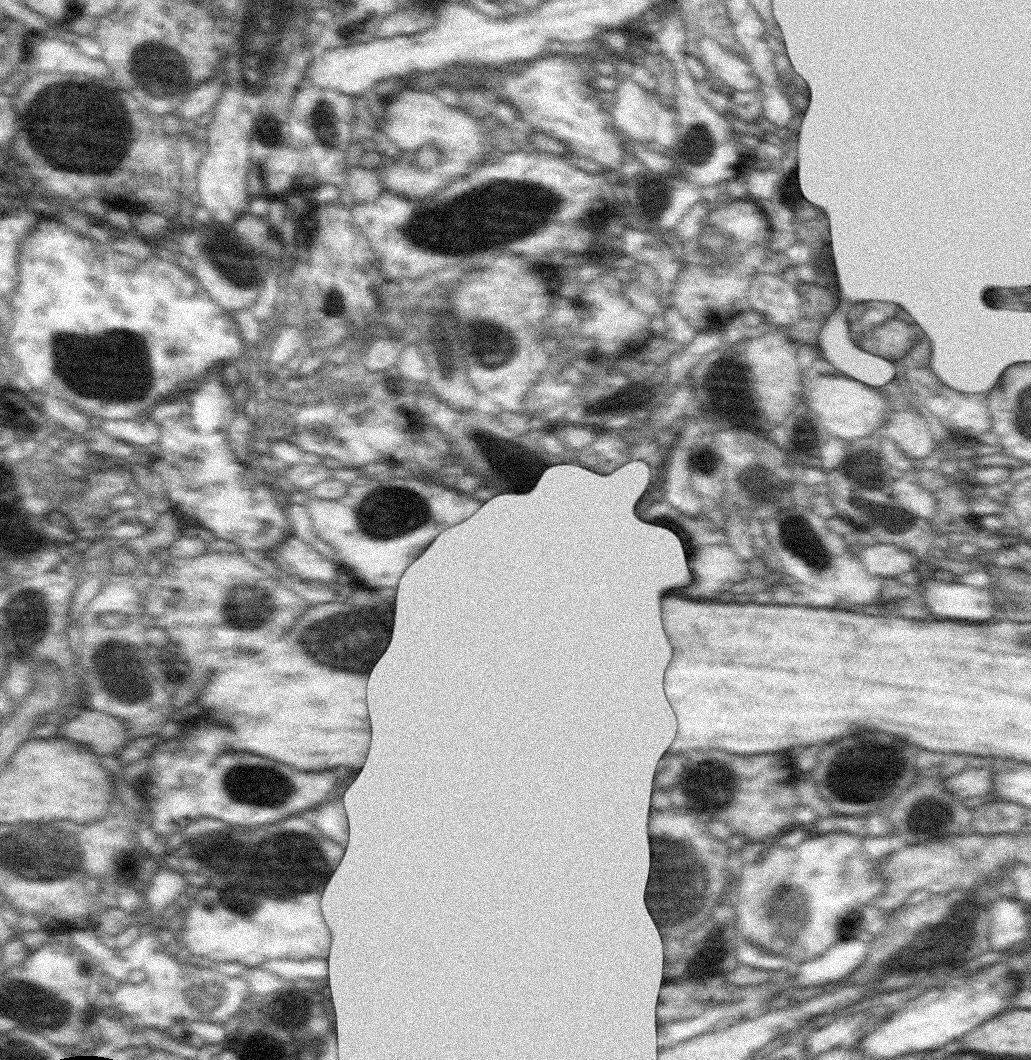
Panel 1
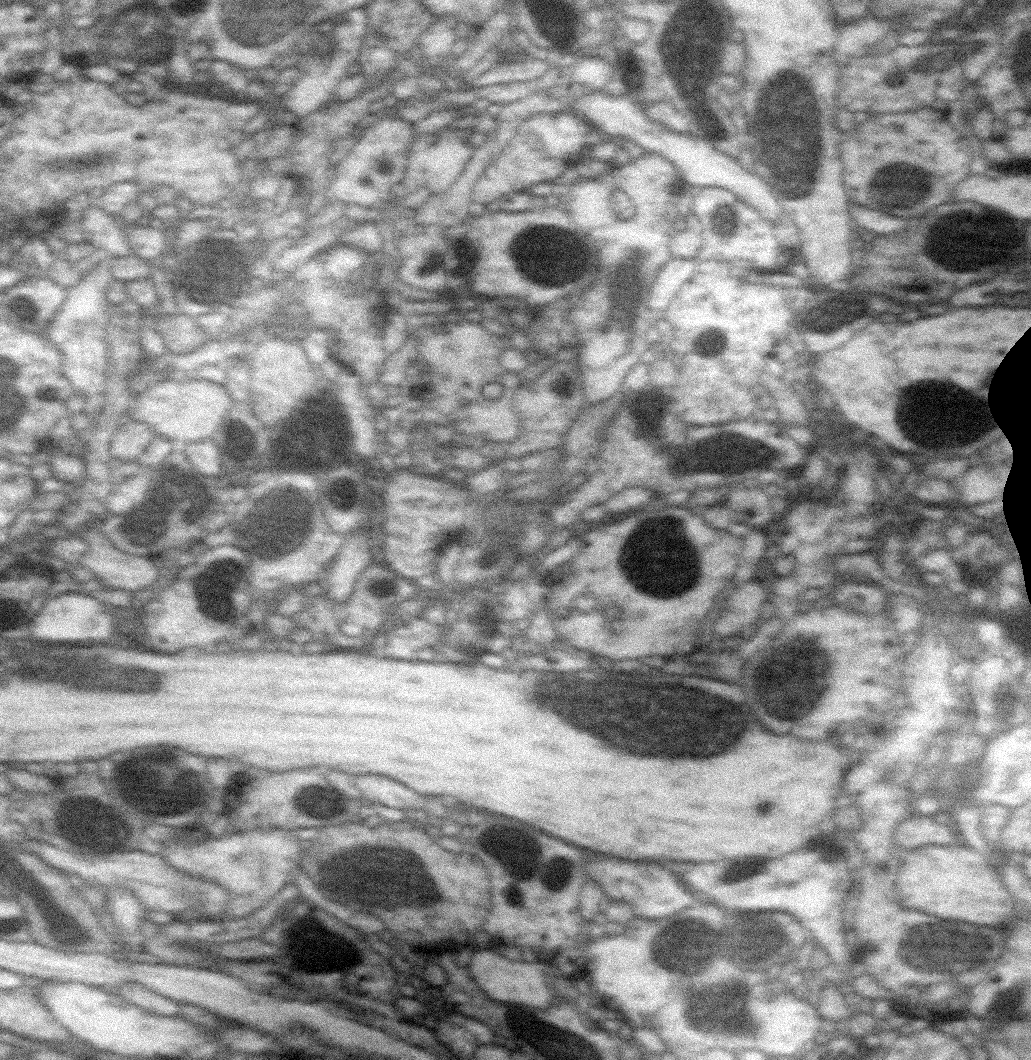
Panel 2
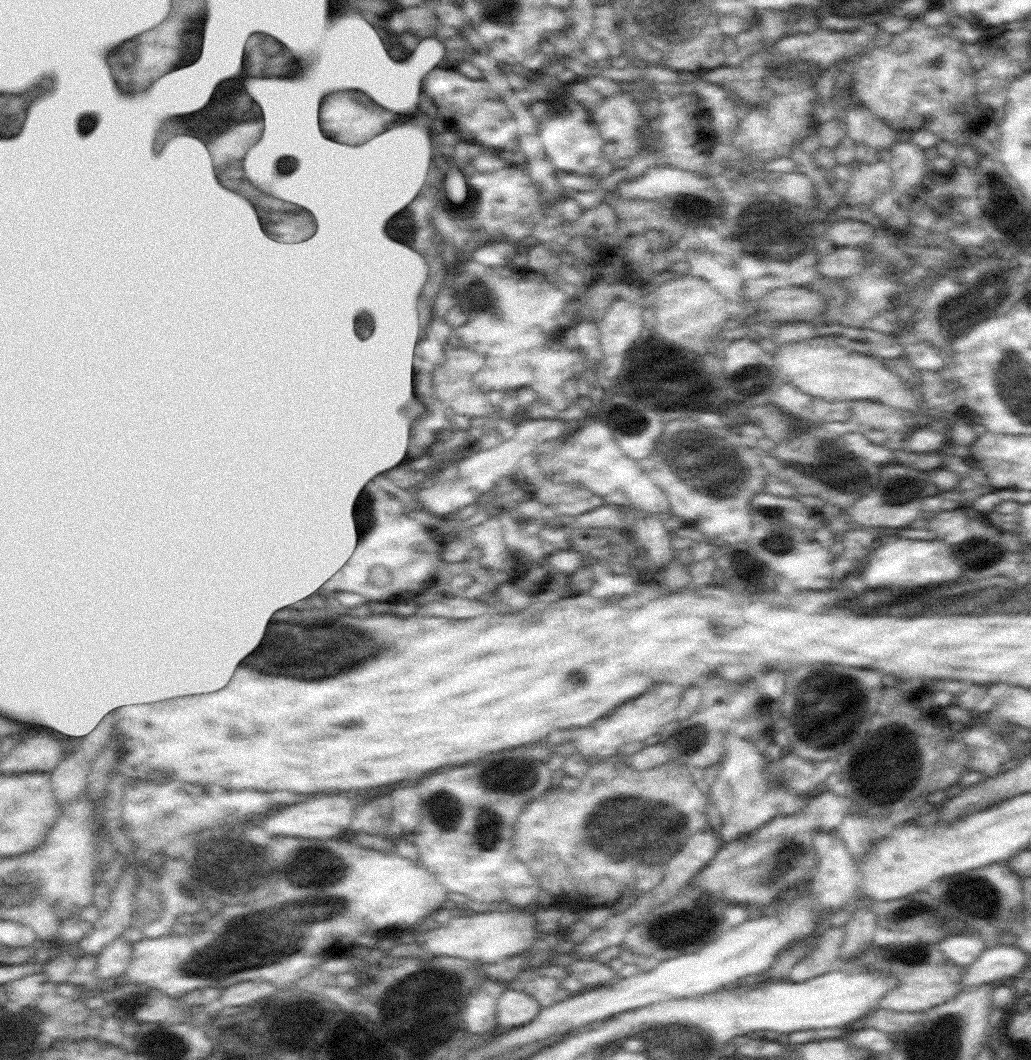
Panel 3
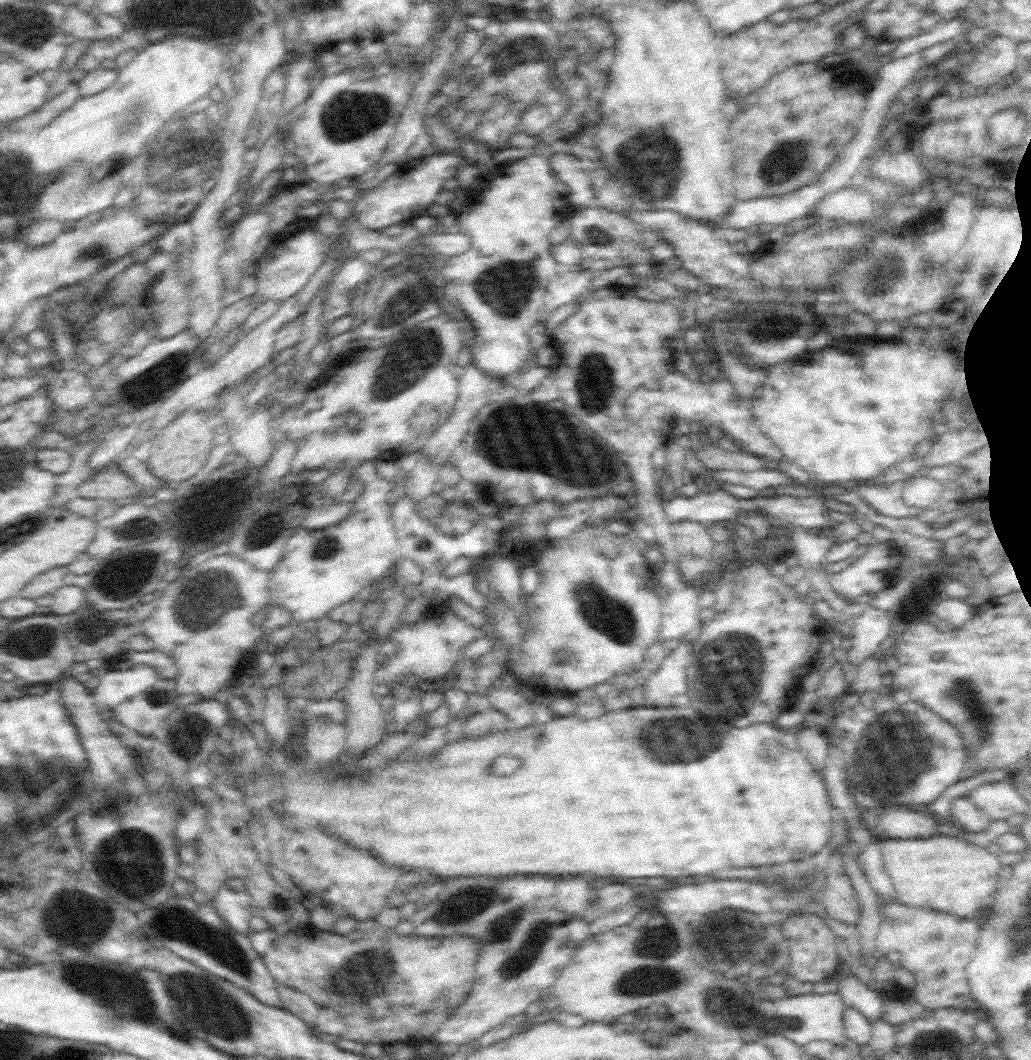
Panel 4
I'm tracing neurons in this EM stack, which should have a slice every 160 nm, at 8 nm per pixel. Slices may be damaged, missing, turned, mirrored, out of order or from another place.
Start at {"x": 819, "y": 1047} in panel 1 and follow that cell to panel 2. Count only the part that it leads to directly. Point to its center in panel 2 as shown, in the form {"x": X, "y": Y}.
{"x": 134, "y": 994}

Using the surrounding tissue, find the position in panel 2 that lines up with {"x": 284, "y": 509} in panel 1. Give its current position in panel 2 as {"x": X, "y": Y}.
{"x": 762, "y": 552}

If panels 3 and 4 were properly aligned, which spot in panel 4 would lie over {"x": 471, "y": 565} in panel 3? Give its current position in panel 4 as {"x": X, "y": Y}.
{"x": 465, "y": 660}

